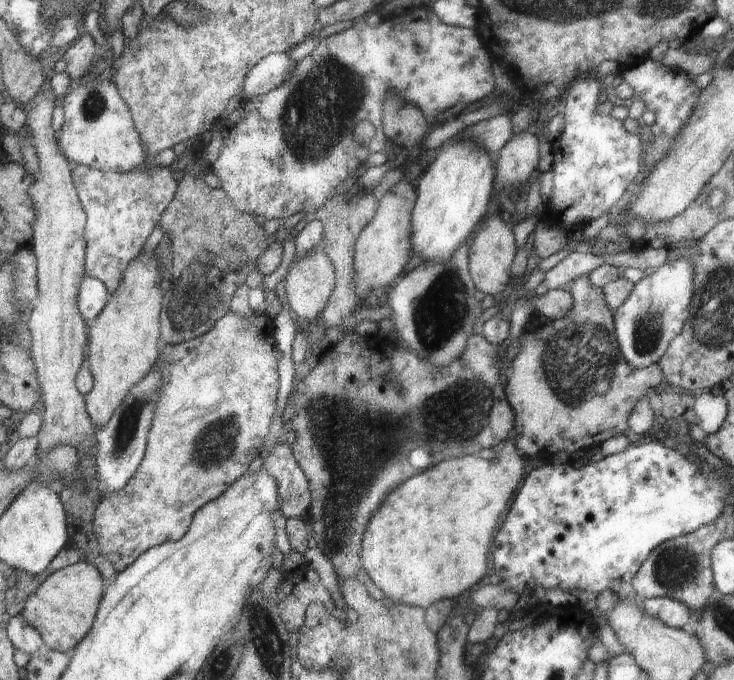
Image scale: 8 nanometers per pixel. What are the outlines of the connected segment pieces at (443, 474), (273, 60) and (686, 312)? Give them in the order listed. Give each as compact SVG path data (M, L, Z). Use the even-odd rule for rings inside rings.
M514 438L508 439L496 462L473 455L456 460L444 460L426 472L420 472L406 483L400 484L387 496L370 520L368 536L364 539L364 570L371 581L394 603L414 605L423 609L442 598L454 599L470 590L488 572L488 548L494 538L502 510L512 500L518 484L524 478L524 462Z
M272 53L251 68L243 86L247 98L266 94L282 86L292 74L296 62L290 60L287 53Z
M678 258L675 261L665 261L657 269L658 271L653 275L644 275L635 283L630 296L620 308L616 309L615 335L618 337L623 356L633 369L643 369L650 367L651 364L658 364L691 316L691 302L695 294L695 273L691 260Z

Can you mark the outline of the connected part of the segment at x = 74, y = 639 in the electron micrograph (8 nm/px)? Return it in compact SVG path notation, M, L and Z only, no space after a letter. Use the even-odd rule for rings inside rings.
M86 560L74 563L53 573L30 598L22 615L43 634L45 646L72 655L95 627L108 584L98 565Z

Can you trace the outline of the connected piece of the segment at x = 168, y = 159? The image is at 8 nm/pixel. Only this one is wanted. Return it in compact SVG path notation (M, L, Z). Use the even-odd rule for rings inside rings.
M100 77L92 83L83 82L80 88L63 99L62 104L66 122L60 132L60 144L66 156L78 165L103 171L144 171L145 165L150 164L154 171L160 172L176 160L185 160L176 156L173 149L158 153L153 159L149 157L131 106L112 80Z

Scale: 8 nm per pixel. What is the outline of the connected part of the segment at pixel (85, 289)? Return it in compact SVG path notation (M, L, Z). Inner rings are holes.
M87 274L81 287L79 303L88 322L95 321L108 308L112 294L108 285L96 277Z

